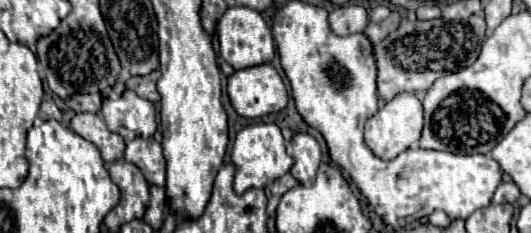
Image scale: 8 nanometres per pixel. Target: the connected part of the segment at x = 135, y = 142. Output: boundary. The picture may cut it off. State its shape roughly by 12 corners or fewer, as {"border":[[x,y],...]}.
{"border":[[136,137],[126,143],[126,161],[148,183],[166,185],[160,143]]}

